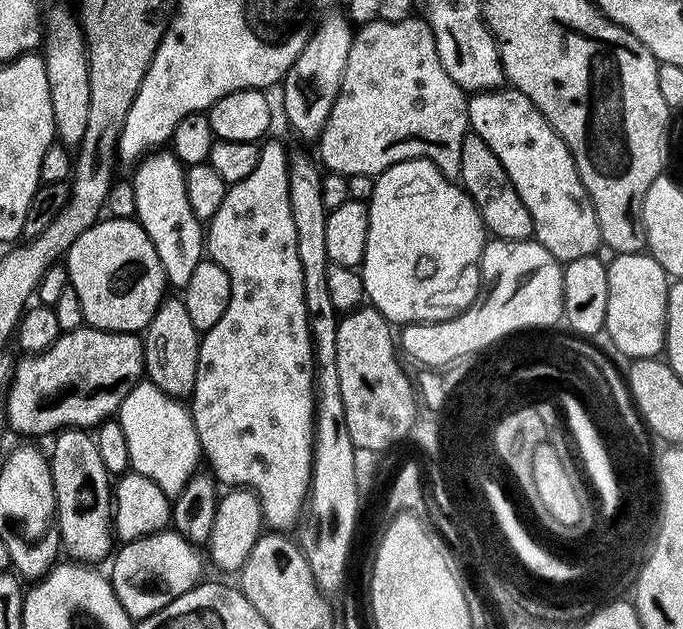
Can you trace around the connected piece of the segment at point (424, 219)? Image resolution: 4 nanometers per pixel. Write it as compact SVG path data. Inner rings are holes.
M407 160L406 162L398 162L394 166L390 166L386 171L381 172L375 177L376 185L374 186L374 194L371 200L367 201L368 206L368 237L366 238L366 250L364 251L364 262L362 265L362 277L364 282L364 293L370 301L371 307L387 318L389 322L396 326L405 324L427 324L437 320L449 319L450 312L440 308L440 304L436 299L444 296L456 283L460 280L460 275L467 270L468 267L475 265L479 261L486 243L486 229L482 218L478 214L478 210L474 206L472 199L464 193L463 187L459 183L447 180L429 160Z

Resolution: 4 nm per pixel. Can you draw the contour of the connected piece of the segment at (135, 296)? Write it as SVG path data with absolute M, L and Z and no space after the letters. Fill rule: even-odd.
M104 218L93 224L73 242L66 267L68 284L82 302L84 324L106 332L143 333L166 295L162 262L158 262L154 242L135 218Z

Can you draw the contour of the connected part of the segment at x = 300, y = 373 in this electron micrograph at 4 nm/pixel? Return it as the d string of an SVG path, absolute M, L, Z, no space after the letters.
M272 140L260 144L260 164L250 174L250 178L242 178L242 182L231 185L222 198L222 206L218 206L218 214L206 224L206 252L210 259L230 278L230 306L226 306L226 314L213 326L209 332L200 337L198 350L197 380L190 395L190 411L192 421L198 434L198 442L203 459L208 460L211 475L221 485L246 488L260 499L260 515L264 517L265 525L272 530L295 529L302 513L306 508L306 501L312 483L312 445L316 431L316 386L314 383L314 361L312 359L312 339L306 318L306 302L302 294L302 262L298 262L298 234L294 230L292 207L288 198L288 177L285 164L287 153L278 141Z

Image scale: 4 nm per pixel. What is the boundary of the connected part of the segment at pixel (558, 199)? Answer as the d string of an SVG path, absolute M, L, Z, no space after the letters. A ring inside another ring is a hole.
M501 86L491 92L478 92L468 96L468 127L502 162L518 198L526 202L534 222L532 235L555 260L567 262L586 258L601 247L598 218L594 206L578 178L574 158L562 138L540 113L539 103L522 94L517 88Z

